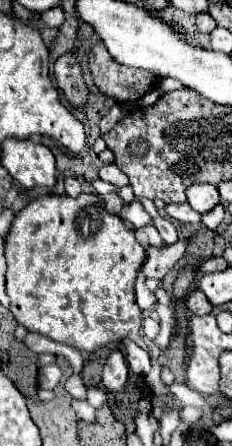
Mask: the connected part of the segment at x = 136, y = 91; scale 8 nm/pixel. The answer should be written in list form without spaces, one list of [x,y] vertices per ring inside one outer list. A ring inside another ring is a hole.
[[[96,43],[90,49],[88,61],[98,89],[104,95],[116,97],[120,103],[136,101],[148,89],[154,87],[154,81],[156,81],[154,75],[148,75],[146,71],[136,71],[132,67],[126,67],[114,61],[102,43]]]

